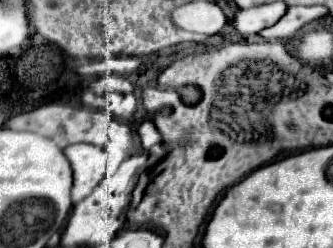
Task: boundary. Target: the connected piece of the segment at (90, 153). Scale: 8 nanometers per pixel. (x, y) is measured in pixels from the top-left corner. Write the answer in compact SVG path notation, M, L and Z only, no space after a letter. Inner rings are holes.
M89 143L67 145L63 153L69 159L73 169L71 199L73 203L79 203L87 195L91 195L91 191L105 179L107 157L101 147L89 145Z

